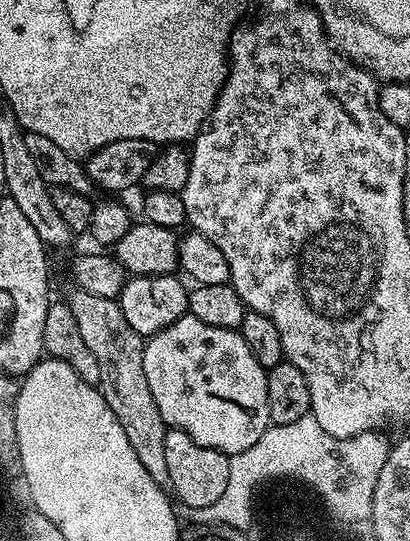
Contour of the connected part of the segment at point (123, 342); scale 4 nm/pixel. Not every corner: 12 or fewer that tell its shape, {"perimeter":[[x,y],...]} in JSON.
{"perimeter":[[113,299],[67,303],[98,360],[100,395],[142,468],[167,483],[169,427],[142,368],[145,339]]}

